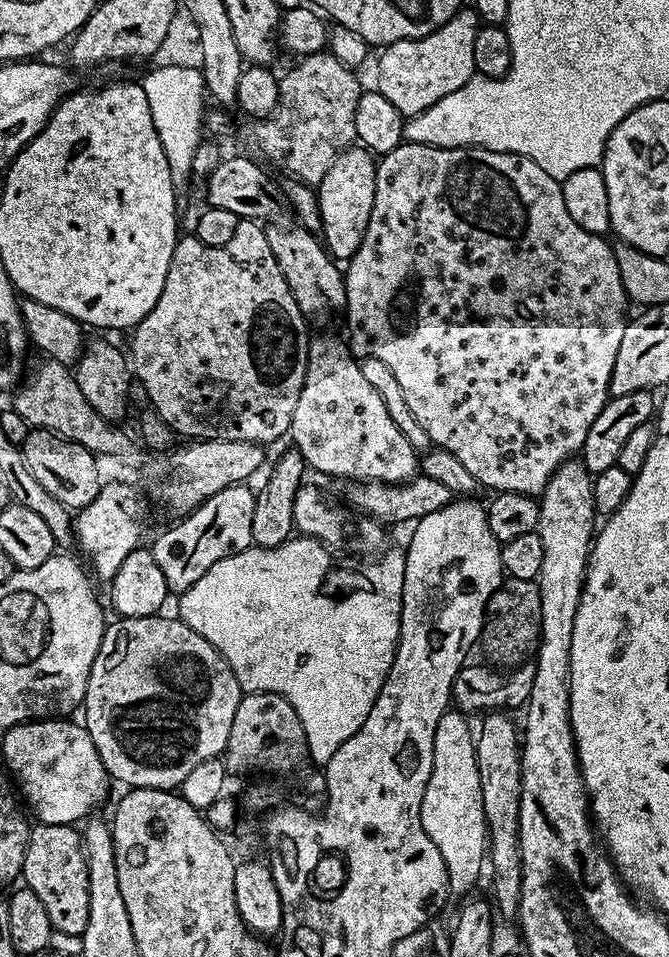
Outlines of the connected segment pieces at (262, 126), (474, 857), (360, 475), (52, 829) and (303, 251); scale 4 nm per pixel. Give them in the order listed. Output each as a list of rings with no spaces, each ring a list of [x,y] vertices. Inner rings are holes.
[[[315,52],[309,56],[301,56],[295,61],[296,65],[288,72],[288,84],[286,80],[286,103],[282,110],[277,110],[271,116],[257,119],[248,128],[248,136],[252,139],[251,151],[265,165],[277,164],[293,180],[299,180],[302,184],[318,186],[330,170],[334,158],[338,158],[346,149],[353,147],[356,140],[354,130],[354,110],[358,106],[358,98],[362,91],[357,73],[347,68],[338,58],[334,58],[331,52]]]
[[[460,718],[456,732],[441,730],[436,733],[436,767],[430,774],[426,794],[422,794],[420,817],[422,826],[438,846],[442,862],[448,871],[448,890],[453,897],[464,898],[476,884],[480,871],[486,868],[488,851],[488,823],[482,806],[482,786],[478,778],[474,728]]]
[[[313,335],[308,341],[308,361],[302,390],[298,394],[298,406],[294,406],[294,418],[290,437],[295,451],[302,454],[305,465],[324,476],[345,476],[348,482],[378,480],[382,484],[401,485],[418,472],[417,449],[406,442],[402,430],[394,426],[382,398],[370,382],[366,382],[360,369],[360,360],[353,356],[351,347],[336,336]]]
[[[37,823],[29,831],[22,880],[46,906],[53,931],[83,937],[90,918],[88,867],[81,833],[73,825]]]
[[[272,222],[264,228],[266,242],[270,242],[270,250],[282,270],[282,278],[286,278],[286,286],[290,286],[290,294],[294,294],[294,302],[298,302],[298,310],[305,318],[324,316],[327,312],[336,312],[346,305],[344,289],[344,272],[339,268],[324,247],[321,239],[307,228],[293,226],[283,228],[280,222]]]

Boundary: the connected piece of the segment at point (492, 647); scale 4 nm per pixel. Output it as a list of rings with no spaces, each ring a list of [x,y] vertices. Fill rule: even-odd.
[[[505,579],[498,591],[488,603],[488,609],[482,614],[482,627],[478,644],[493,660],[496,666],[515,666],[523,664],[536,651],[540,643],[540,627],[542,626],[542,598],[540,586],[536,580]]]

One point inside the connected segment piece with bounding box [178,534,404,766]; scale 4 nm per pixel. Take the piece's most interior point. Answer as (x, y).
(324, 638)

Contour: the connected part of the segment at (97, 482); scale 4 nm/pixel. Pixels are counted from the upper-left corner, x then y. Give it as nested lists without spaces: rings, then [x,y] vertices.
[[[37,428],[29,431],[28,436],[20,445],[20,452],[26,462],[26,470],[34,474],[34,478],[46,491],[58,498],[69,510],[85,508],[94,498],[98,498],[102,487],[100,468],[96,465],[97,457],[72,440]]]

